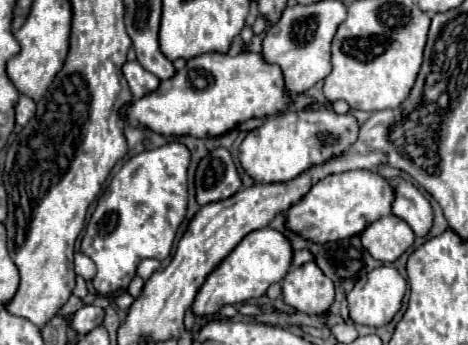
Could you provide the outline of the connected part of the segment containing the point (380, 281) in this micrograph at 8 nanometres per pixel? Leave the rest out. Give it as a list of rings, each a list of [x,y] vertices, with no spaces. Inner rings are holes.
[[[392,265],[376,267],[368,275],[364,275],[354,285],[354,289],[346,295],[348,307],[350,307],[350,319],[356,325],[366,325],[366,327],[384,327],[384,325],[388,325],[394,319],[394,315],[400,311],[400,307],[402,307],[406,287],[408,287],[406,279]]]

